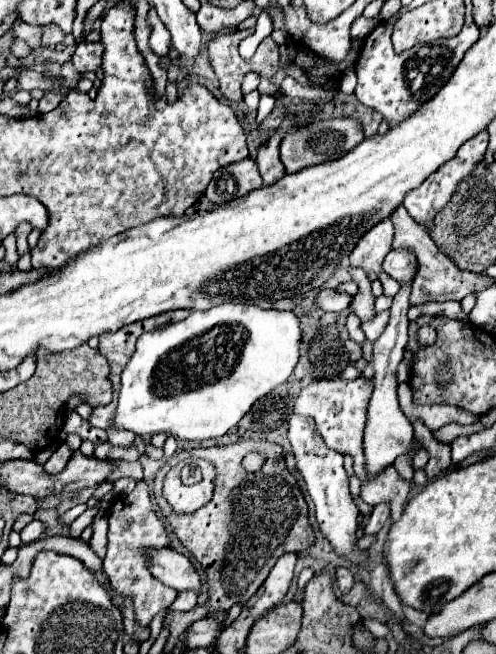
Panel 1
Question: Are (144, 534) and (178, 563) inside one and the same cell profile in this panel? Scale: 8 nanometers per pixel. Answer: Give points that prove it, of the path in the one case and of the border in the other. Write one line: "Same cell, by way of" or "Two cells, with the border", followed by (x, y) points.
Two cells, with the border (143, 551), (145, 549), (150, 549), (153, 547), (157, 549), (169, 547)

